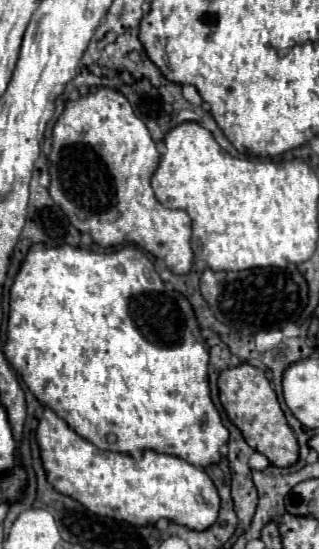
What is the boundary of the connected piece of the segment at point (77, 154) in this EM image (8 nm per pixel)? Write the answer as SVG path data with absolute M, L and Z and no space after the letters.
M98 88L88 96L72 100L66 104L62 116L54 126L54 146L48 154L48 170L52 176L50 196L64 210L70 224L80 232L94 238L96 244L110 248L122 244L134 244L146 252L162 258L174 274L188 274L192 268L194 252L190 246L192 220L184 210L164 208L152 192L150 180L160 164L160 154L146 124L134 114L130 102L112 88Z

